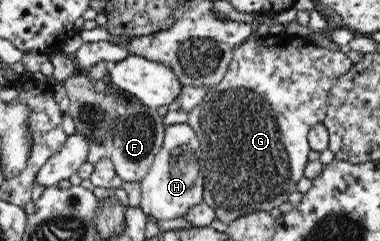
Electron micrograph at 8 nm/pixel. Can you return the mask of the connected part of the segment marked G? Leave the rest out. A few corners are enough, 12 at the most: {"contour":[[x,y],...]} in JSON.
{"contour":[[287,31],[234,49],[188,122],[215,219],[296,191],[353,68]]}

